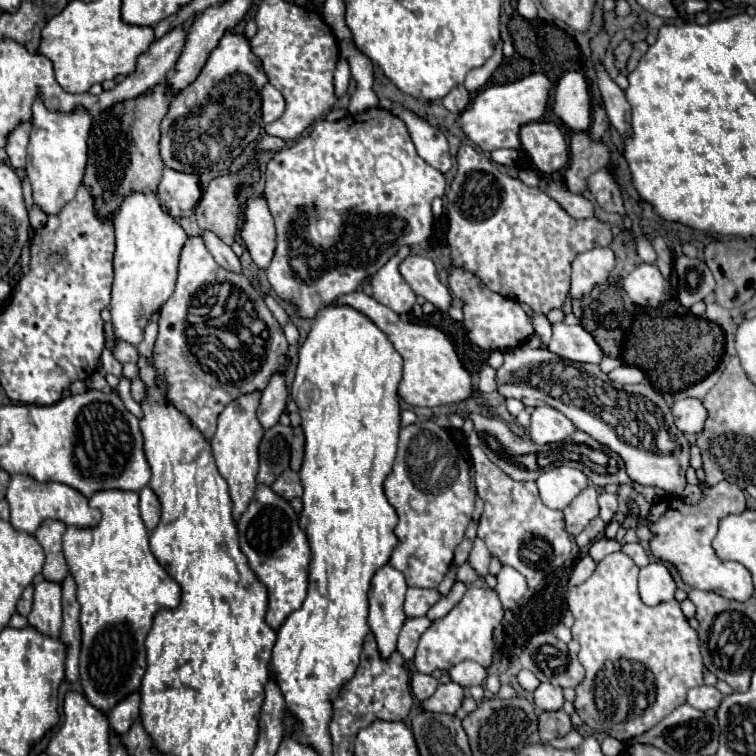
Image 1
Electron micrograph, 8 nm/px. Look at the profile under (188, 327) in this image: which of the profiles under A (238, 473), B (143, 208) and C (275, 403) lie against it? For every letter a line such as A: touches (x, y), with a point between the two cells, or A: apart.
A: touches (226, 406)
B: touches (177, 274)
C: touches (270, 378)

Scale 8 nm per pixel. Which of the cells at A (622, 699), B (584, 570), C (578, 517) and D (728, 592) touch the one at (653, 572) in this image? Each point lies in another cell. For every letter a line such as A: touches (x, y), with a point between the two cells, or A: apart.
A: touches (640, 596)
B: apart
C: apart
D: touches (663, 562)

